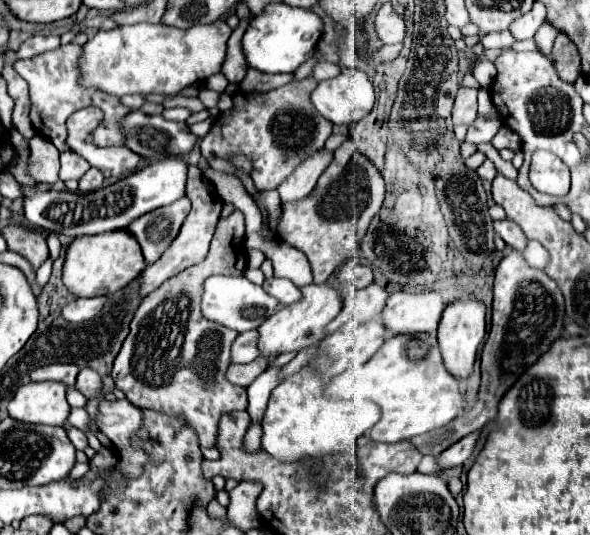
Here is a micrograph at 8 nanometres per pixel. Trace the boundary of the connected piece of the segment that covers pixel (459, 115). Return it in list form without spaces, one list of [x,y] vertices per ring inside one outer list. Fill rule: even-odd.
[[[459,88],[453,104],[453,124],[473,124],[477,118],[477,88]]]

